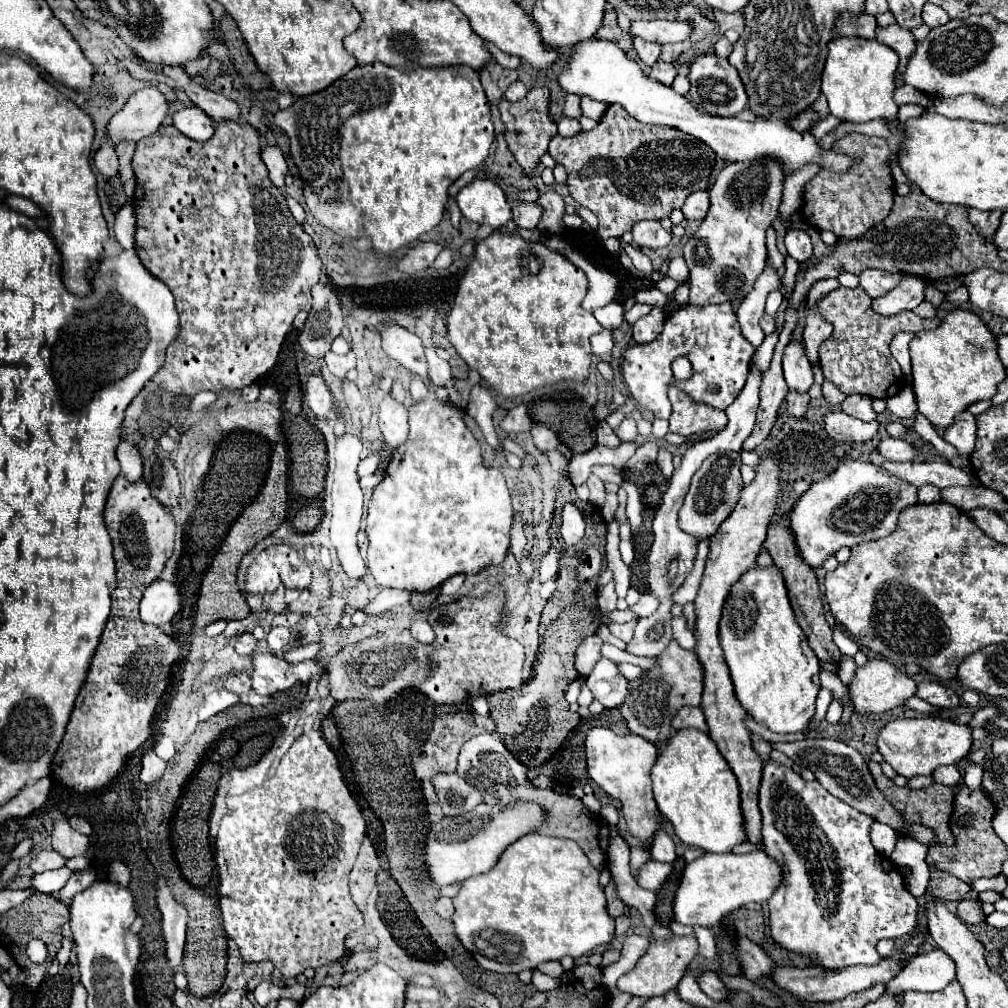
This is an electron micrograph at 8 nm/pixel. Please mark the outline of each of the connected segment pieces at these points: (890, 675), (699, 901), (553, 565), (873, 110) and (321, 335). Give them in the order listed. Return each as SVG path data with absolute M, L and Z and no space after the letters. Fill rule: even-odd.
M869 658L865 666L859 666L855 672L853 682L849 684L849 692L851 692L851 700L855 704L857 714L859 712L887 712L891 708L901 706L907 698L911 698L915 694L915 682L913 678L909 678L905 672L901 672L895 664L891 664L885 658Z
M755 850L749 854L705 852L697 860L689 862L681 874L681 882L675 890L673 920L685 926L711 928L719 924L721 918L731 910L743 908L749 902L767 902L781 880L781 866L763 850Z
M550 547L547 554L545 555L542 561L542 574L545 576L545 580L551 578L552 576L557 574L559 567L559 558L561 557L562 552L555 549L554 547Z
M833 38L823 68L821 92L827 96L829 112L845 122L869 122L885 118L897 122L897 104L893 100L893 74L899 66L899 56L885 44L867 38Z
M317 282L311 288L313 294L313 308L305 322L303 332L299 334L296 348L309 356L323 358L331 342L343 330L343 312L335 290L329 284Z

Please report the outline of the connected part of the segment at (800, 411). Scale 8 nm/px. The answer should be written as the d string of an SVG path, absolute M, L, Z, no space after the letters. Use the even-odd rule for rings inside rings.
M789 392L789 396L787 396L787 410L789 410L789 414L793 414L797 418L803 418L805 410L807 410L807 404L809 404L809 394Z

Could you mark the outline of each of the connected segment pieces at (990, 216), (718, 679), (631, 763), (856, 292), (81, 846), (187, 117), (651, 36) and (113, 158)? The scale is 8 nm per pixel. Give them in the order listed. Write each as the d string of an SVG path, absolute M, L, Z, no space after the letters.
M969 210L969 220L973 222L973 226L977 228L977 232L985 238L993 238L993 234L997 232L999 228L999 222L1001 222L1001 210L989 210L989 212L983 212L983 210Z
M767 452L761 456L759 466L755 468L755 478L751 484L743 486L741 498L731 512L731 516L721 524L717 534L709 542L709 556L707 556L707 568L703 574L703 582L699 588L699 594L695 598L695 612L697 612L697 626L695 626L695 638L697 638L697 656L705 670L705 690L703 690L703 702L701 708L707 716L709 724L709 736L717 744L719 752L727 760L729 768L739 780L741 788L741 810L745 818L745 836L747 842L761 846L761 812L757 806L759 800L759 782L761 782L761 756L753 750L751 744L751 732L745 726L747 714L741 710L741 704L737 704L737 696L733 694L733 682L729 678L729 668L725 666L723 650L719 646L719 618L721 608L725 602L725 596L729 594L729 588L733 582L739 580L739 576L755 566L755 558L763 548L767 526L771 524L775 516L775 506L779 498L779 476L781 476L781 462L775 460L773 452Z
M593 728L593 730L589 730L589 734L585 738L585 750L587 750L589 776L609 796L621 800L621 804L623 804L621 814L627 820L629 832L641 840L651 840L655 836L655 832L659 828L659 820L661 820L661 814L653 800L651 778L649 778L649 772L657 760L655 744L651 744L645 738L639 738L635 734L617 736L609 728Z
M843 288L829 292L817 310L833 324L833 334L819 348L819 364L823 368L825 380L833 382L843 394L865 394L869 398L891 398L905 386L903 372L895 358L891 356L889 344L899 332L921 332L939 326L939 318L923 320L913 312L901 312L897 316L885 318L871 310L871 298L857 288Z
M59 818L53 822L53 834L51 834L51 846L53 850L57 850L61 856L65 858L73 858L73 856L83 856L87 846L89 846L89 838L75 832L67 818Z
M187 106L173 114L173 126L195 142L207 142L213 136L213 120L197 106Z
M653 20L653 22L631 22L631 36L643 38L645 42L669 44L687 40L691 26L687 22L667 22L667 20Z
M109 140L101 144L101 148L95 152L95 166L105 176L111 178L119 170L119 158L115 152L115 146L109 146Z

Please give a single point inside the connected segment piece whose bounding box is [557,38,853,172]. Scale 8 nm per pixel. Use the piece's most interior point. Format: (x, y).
(600, 70)

